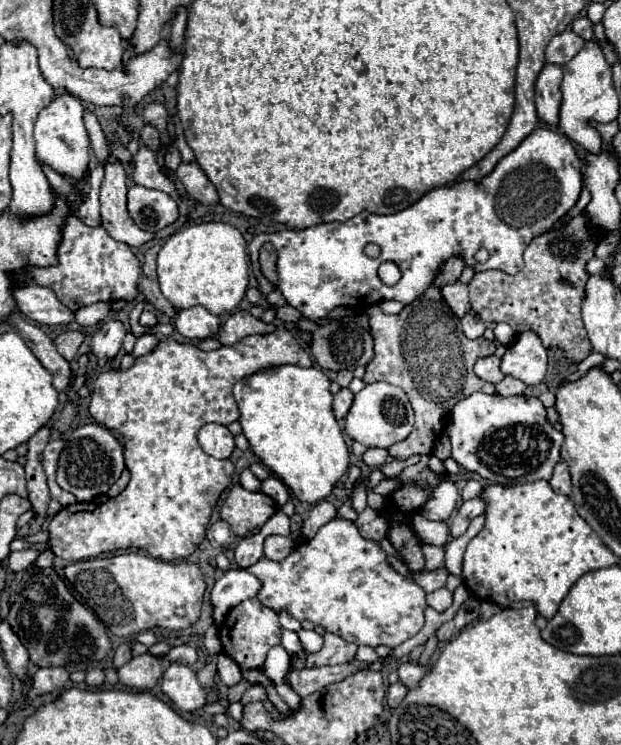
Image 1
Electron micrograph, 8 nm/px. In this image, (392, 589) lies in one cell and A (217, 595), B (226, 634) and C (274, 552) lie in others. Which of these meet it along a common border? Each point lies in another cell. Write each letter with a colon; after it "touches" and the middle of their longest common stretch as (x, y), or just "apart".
A: touches (256, 578)
B: touches (266, 606)
C: touches (283, 558)

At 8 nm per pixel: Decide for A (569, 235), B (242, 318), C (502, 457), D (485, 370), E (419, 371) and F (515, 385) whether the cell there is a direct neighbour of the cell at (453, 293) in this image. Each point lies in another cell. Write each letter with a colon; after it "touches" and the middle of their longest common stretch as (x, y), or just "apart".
A: touches (468, 296)
B: apart
C: apart
D: apart
E: touches (448, 305)
F: apart

